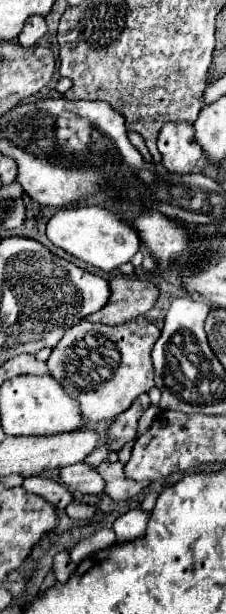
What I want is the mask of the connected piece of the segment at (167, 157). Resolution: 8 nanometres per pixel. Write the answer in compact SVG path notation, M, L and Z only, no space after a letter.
M168 123L158 135L162 165L174 175L188 175L202 157L202 147L194 139L194 129L188 123Z

